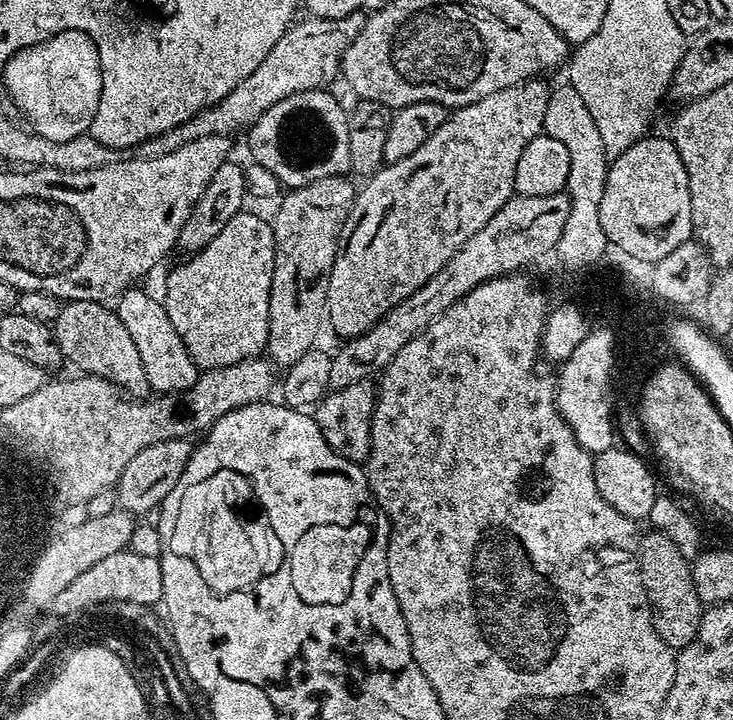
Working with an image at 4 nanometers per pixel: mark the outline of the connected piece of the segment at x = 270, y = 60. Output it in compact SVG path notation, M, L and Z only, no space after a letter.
M352 12L346 18L337 20L307 19L301 24L293 23L288 31L282 34L282 38L274 42L270 54L262 58L258 70L254 70L254 74L250 74L238 86L234 86L234 90L230 90L226 98L222 98L208 108L203 108L185 124L180 124L169 132L163 132L161 136L145 140L139 145L139 155L141 157L161 156L178 150L178 146L186 142L194 142L198 138L231 137L232 132L243 133L263 112L270 110L274 102L282 102L282 98L290 98L290 94L302 94L306 90L324 88L335 76L337 79L342 72L346 50L350 42L358 38L365 17L360 12Z

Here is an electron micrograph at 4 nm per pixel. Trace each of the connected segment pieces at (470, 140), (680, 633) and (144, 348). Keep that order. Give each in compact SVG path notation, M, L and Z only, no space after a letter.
M540 78L525 80L522 84L515 84L506 90L498 90L478 102L455 109L449 115L447 122L438 130L434 130L434 134L430 134L430 138L426 138L426 142L422 142L422 146L418 146L418 150L414 150L414 154L406 154L406 158L402 158L402 162L384 164L380 171L363 181L364 188L362 184L362 187L357 191L356 201L352 204L350 214L340 231L340 239L336 242L336 257L332 273L328 279L326 320L327 323L328 321L332 323L333 330L342 336L341 338L360 336L363 332L370 330L392 307L402 303L407 296L419 290L428 279L438 273L438 270L442 270L442 266L446 266L446 262L450 262L454 253L470 238L474 238L474 234L478 234L478 230L482 230L482 226L486 226L486 222L490 222L490 218L494 218L496 211L514 195L518 158L522 158L522 150L526 150L529 142L544 132L544 119L546 118L550 88L542 81L543 79Z
M655 530L649 533L649 536L647 533L643 537L640 545L642 586L652 603L652 625L658 638L662 638L666 646L679 650L694 642L702 615L702 605L692 577L692 564L682 554L682 550L678 550L678 546L666 538L666 534Z
M140 286L127 288L114 304L116 317L126 326L130 339L142 358L142 370L146 370L146 382L149 389L156 394L175 394L190 390L198 375L198 365L186 350L178 330L174 330L174 322L170 322L170 314L166 314L163 303L156 300Z

